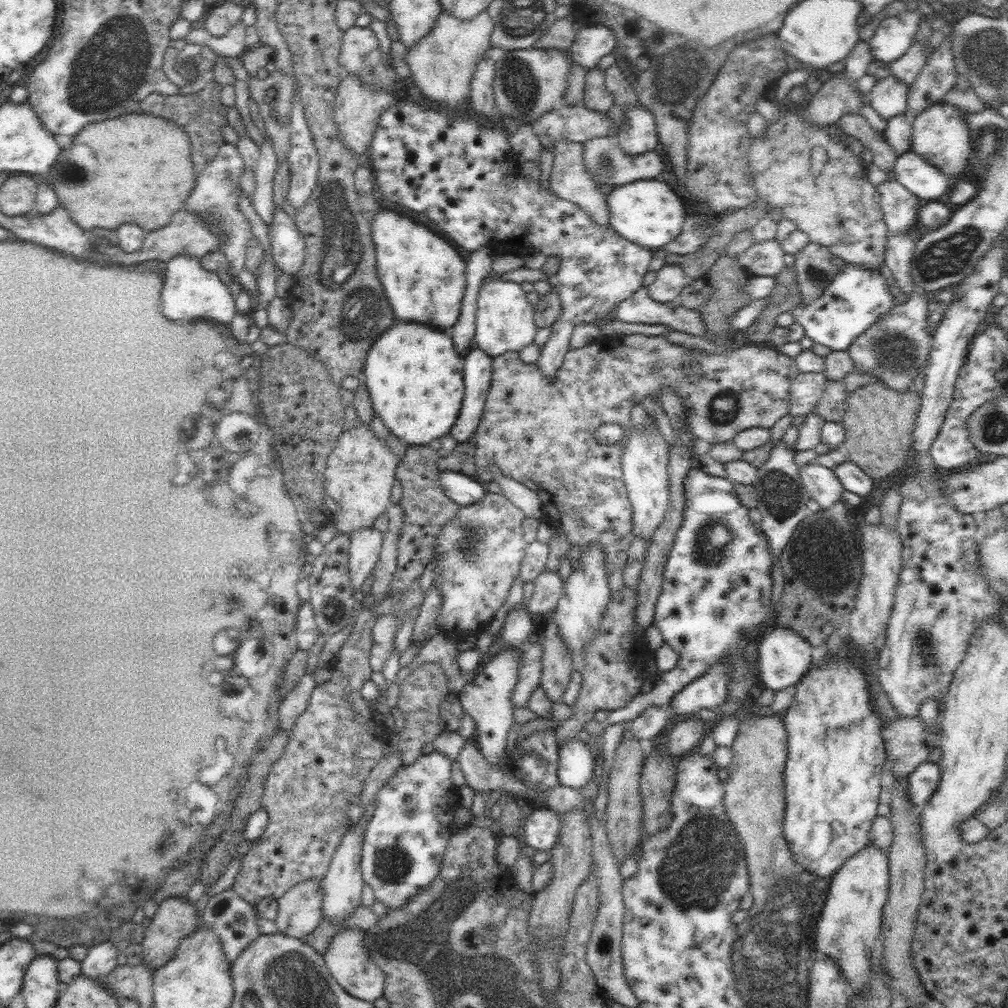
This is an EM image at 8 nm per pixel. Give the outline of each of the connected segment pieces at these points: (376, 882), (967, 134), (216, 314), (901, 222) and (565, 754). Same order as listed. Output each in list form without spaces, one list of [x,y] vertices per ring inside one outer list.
[[[438,751],[424,753],[410,766],[402,764],[375,798],[377,805],[363,840],[361,873],[364,883],[372,888],[376,899],[390,907],[394,915],[403,911],[406,903],[418,895],[420,889],[428,888],[444,866],[446,847],[455,832],[455,811],[460,807],[458,788],[451,778],[452,762]]]
[[[941,101],[931,104],[926,110],[915,115],[913,121],[911,150],[953,178],[963,175],[968,156],[972,154],[971,135],[975,132],[970,128],[962,111],[953,104]]]
[[[179,254],[166,263],[161,302],[164,302],[164,316],[178,322],[209,319],[228,324],[238,312],[234,306],[235,296],[228,285],[220,280],[218,273],[206,271],[199,259],[189,254]]]
[[[894,176],[877,186],[887,236],[896,236],[918,225],[919,197],[912,194]]]
[[[571,738],[563,742],[558,750],[558,780],[562,786],[584,789],[594,777],[594,754],[587,742]]]

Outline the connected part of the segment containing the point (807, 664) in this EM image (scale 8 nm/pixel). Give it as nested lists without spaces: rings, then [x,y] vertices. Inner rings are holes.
[[[775,626],[772,630],[768,630],[760,637],[757,646],[760,680],[764,682],[766,688],[774,691],[784,690],[800,682],[813,665],[812,648],[813,646],[805,638],[791,628]]]

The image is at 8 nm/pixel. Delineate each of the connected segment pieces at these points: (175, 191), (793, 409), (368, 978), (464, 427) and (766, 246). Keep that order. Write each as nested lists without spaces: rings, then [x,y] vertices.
[[[142,112],[108,118],[108,120],[98,122],[98,124],[96,122],[89,124],[90,126],[84,125],[84,130],[80,130],[73,138],[70,150],[68,150],[68,147],[61,150],[56,162],[53,164],[53,168],[46,175],[47,183],[56,191],[59,204],[66,210],[69,210],[71,220],[88,232],[90,232],[92,227],[102,227],[114,231],[114,228],[117,229],[121,224],[138,225],[146,232],[166,226],[171,216],[185,206],[186,199],[190,196],[194,188],[199,170],[192,163],[190,139],[185,133],[185,130],[167,118],[154,116],[153,114],[144,114]]]
[[[824,372],[802,373],[792,379],[789,415],[794,417],[793,425],[799,428],[811,413],[815,413],[818,401],[826,388],[828,378]]]
[[[359,928],[342,929],[331,938],[323,957],[330,974],[348,994],[373,1003],[384,994],[385,973],[366,948],[365,935],[366,932]]]
[[[474,348],[465,358],[463,364],[464,396],[462,400],[462,410],[458,414],[456,424],[451,428],[449,435],[458,443],[468,443],[471,436],[478,428],[478,423],[482,419],[482,409],[487,400],[487,394],[491,385],[493,373],[493,358],[486,355],[482,350]]]
[[[775,238],[753,243],[750,248],[736,255],[738,265],[753,277],[778,275],[784,268],[784,254],[780,242]]]

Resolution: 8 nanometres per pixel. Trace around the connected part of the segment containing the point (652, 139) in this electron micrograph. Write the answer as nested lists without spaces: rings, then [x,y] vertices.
[[[640,104],[625,111],[616,135],[621,151],[630,156],[658,150],[660,146],[654,115]]]

